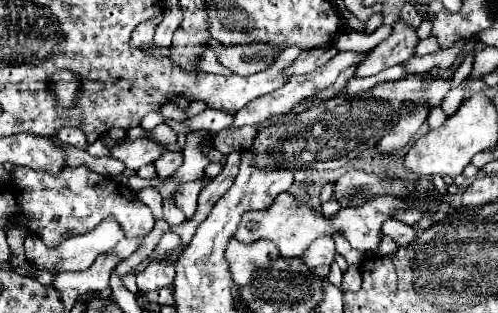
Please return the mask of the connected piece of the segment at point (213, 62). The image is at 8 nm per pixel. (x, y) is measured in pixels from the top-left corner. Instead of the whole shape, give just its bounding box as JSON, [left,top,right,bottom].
[201,49,225,75]

